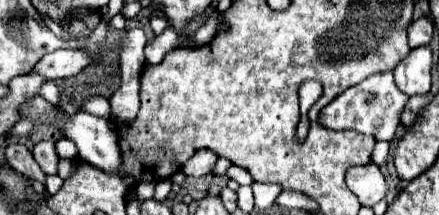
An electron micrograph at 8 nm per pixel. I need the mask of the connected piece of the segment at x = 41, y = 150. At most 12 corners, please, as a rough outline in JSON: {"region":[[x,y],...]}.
{"region":[[54,142],[34,146],[34,160],[44,174],[58,174]]}

